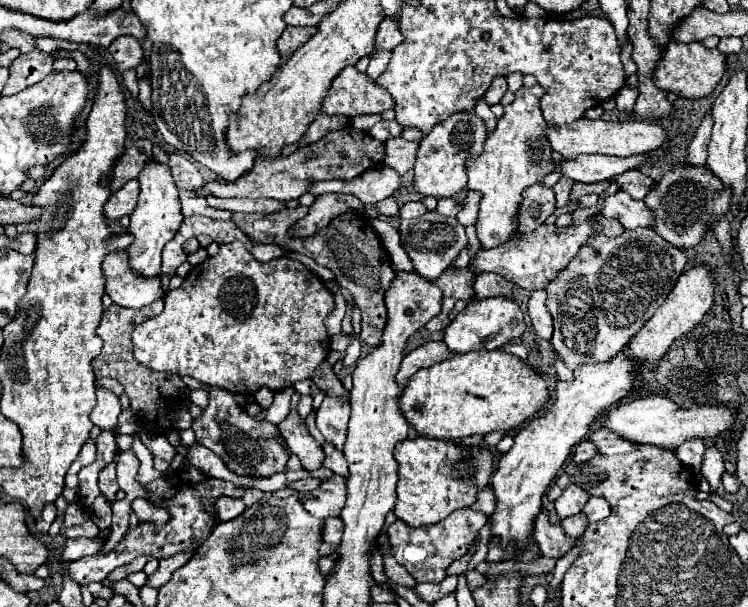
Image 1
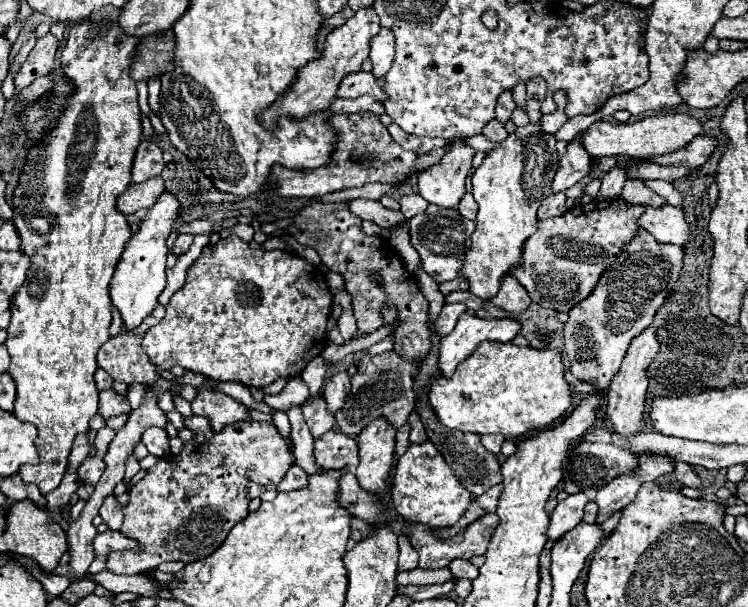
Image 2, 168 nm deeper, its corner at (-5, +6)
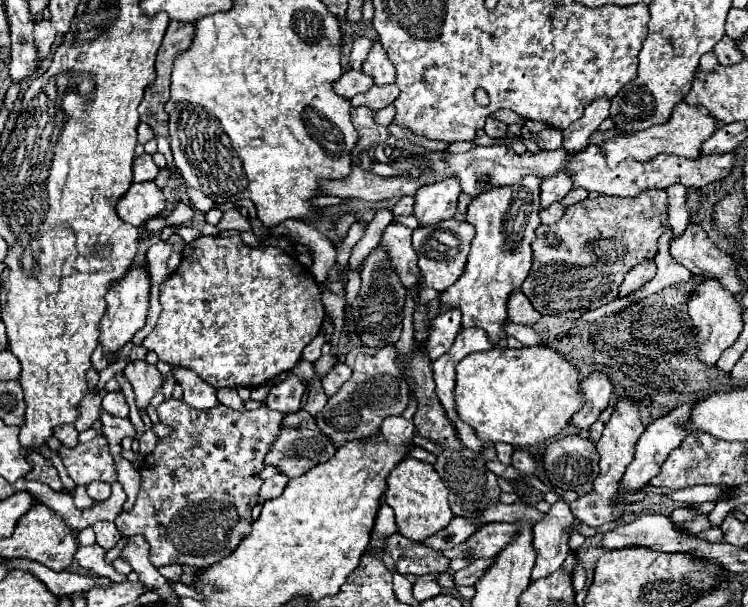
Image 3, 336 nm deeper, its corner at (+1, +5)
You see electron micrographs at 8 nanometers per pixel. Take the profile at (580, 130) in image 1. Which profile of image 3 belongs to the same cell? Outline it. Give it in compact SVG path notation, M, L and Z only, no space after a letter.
M680 103L680 105L676 105L674 115L666 123L652 125L652 127L636 131L636 133L616 133L616 135L604 139L600 143L600 149L602 149L602 153L610 165L616 165L628 157L636 159L636 161L650 161L652 157L656 157L660 153L696 159L700 155L702 141L708 139L714 131L716 131L716 119L710 117L706 109Z

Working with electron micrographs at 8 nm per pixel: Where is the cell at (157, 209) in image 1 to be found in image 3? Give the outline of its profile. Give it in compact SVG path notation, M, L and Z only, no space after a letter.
M142 259L136 265L130 265L130 269L124 273L124 277L116 279L110 283L108 291L106 291L106 303L108 303L108 313L106 313L106 321L102 321L100 329L100 343L104 347L104 353L116 353L116 349L120 349L120 345L128 343L132 339L132 335L144 327L146 323L146 315L148 315L148 307L150 307L150 277L148 277L148 263L146 259Z

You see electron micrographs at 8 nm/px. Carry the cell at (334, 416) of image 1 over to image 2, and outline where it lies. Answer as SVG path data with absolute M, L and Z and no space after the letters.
M346 370L334 372L328 378L328 382L322 386L322 396L328 402L328 408L330 408L332 414L342 408L344 398L348 396L348 392L350 392L350 376L348 376Z

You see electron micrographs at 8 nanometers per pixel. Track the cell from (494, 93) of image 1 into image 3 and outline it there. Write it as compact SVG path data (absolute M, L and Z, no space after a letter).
M488 117L486 125L484 125L484 131L490 137L506 137L506 129L508 129L508 125L504 125L502 121L498 121L494 117Z

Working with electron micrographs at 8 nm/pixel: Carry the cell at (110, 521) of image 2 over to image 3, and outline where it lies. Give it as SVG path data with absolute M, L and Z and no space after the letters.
M98 521L96 525L92 525L92 529L96 533L96 543L100 543L106 551L112 549L122 539L122 535L118 533L116 525L110 523L110 521Z

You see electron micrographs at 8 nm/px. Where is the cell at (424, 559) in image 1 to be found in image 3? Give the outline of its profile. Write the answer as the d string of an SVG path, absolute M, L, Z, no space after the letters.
M486 523L456 549L446 549L442 553L450 559L466 555L472 555L474 559L492 559L514 535L516 527L512 523Z

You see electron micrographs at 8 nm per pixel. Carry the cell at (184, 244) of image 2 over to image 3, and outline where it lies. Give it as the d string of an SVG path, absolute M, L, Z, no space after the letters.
M158 241L156 245L152 245L146 253L146 261L148 261L148 271L152 275L152 283L162 283L168 275L168 269L166 269L166 261L168 257L178 251L182 253L182 249L186 247L186 243L182 245L172 245L172 243L164 243L164 241Z

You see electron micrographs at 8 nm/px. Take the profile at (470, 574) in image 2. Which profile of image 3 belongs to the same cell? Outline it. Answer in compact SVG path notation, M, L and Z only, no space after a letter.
M400 533L384 537L384 551L396 561L396 569L406 575L428 575L428 573L446 573L450 569L450 559L440 551L432 551L420 543L414 543Z

